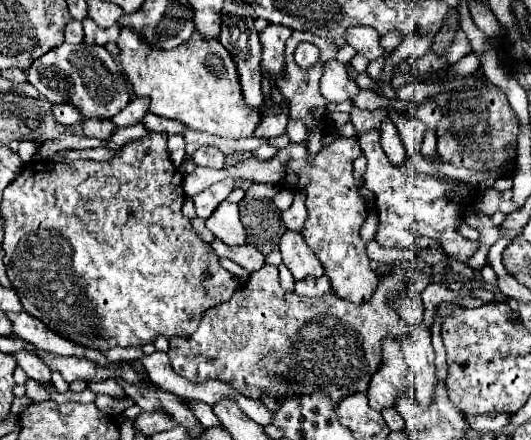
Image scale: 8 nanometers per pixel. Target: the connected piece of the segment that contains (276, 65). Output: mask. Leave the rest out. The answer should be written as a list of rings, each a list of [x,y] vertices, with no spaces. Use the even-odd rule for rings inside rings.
[[[271,24],[261,32],[261,44],[263,44],[261,70],[271,74],[273,102],[285,102],[285,98],[279,94],[279,90],[275,90],[275,78],[283,70],[283,64],[285,64],[285,40],[291,36],[291,32],[293,30],[289,26],[281,26],[281,24]]]

